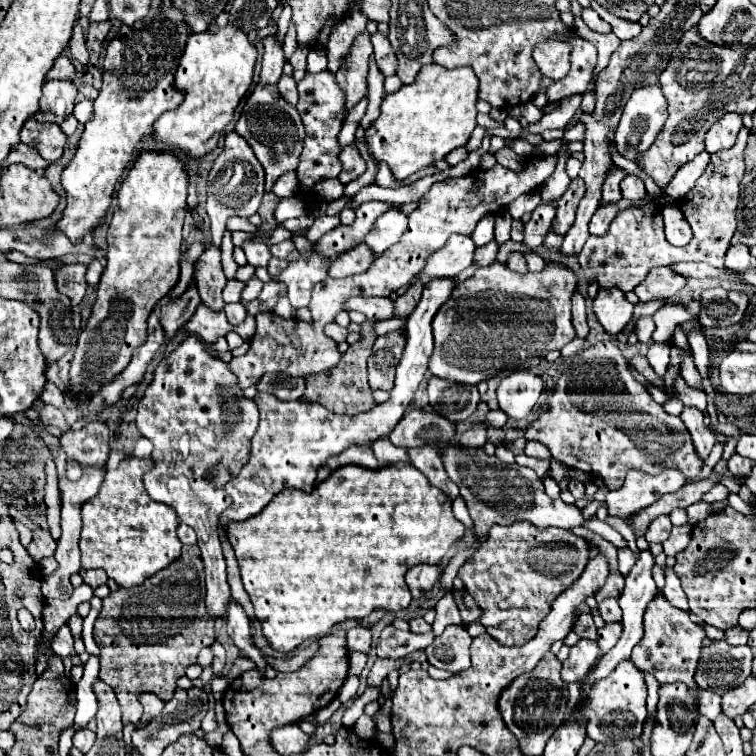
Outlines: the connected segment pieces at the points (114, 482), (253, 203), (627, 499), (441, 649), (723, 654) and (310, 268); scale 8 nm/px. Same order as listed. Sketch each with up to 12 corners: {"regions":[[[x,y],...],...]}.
{"regions":[[[122,459],[82,505],[82,567],[142,585],[180,557],[174,509]],[[236,131],[208,173],[212,243],[232,215],[250,217],[264,167]],[[678,469],[628,473],[608,491],[608,515],[628,519],[686,483]],[[446,627],[426,647],[428,663],[460,673],[470,665],[472,637]],[[726,641],[704,645],[698,689],[740,687],[752,669],[752,649]],[[312,253],[290,263],[280,281],[294,309],[308,307],[310,293],[328,275],[330,261]]]}

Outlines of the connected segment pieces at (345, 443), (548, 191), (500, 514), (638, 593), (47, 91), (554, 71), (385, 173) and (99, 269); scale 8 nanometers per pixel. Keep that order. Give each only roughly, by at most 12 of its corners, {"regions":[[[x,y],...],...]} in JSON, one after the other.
{"regions":[[[454,279],[430,281],[406,323],[390,399],[358,415],[254,395],[250,463],[220,521],[310,493],[328,457],[388,437],[434,347]],[[561,149],[554,173],[540,185],[540,205],[558,201],[570,183]],[[484,449],[440,451],[470,509],[476,541],[492,525],[572,529],[582,511],[542,479]],[[642,551],[626,575],[618,643],[590,673],[584,691],[630,659],[644,635],[644,609],[652,601],[652,553]],[[46,81],[38,121],[60,125],[72,115],[72,81]],[[547,40],[534,61],[544,77],[560,81],[570,69],[570,45]],[[380,161],[376,185],[394,189],[408,181],[396,181],[388,165]],[[94,259],[87,266],[87,283],[96,286],[104,266]]]}

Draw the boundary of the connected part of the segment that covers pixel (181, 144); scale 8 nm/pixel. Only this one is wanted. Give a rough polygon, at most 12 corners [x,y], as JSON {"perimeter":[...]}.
{"perimeter":[[232,23],[188,37],[154,137],[204,157],[252,85],[256,47]]}

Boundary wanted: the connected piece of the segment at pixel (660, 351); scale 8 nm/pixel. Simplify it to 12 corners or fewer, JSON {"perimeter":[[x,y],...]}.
{"perimeter":[[652,343],[646,353],[656,375],[664,375],[670,343]]}

